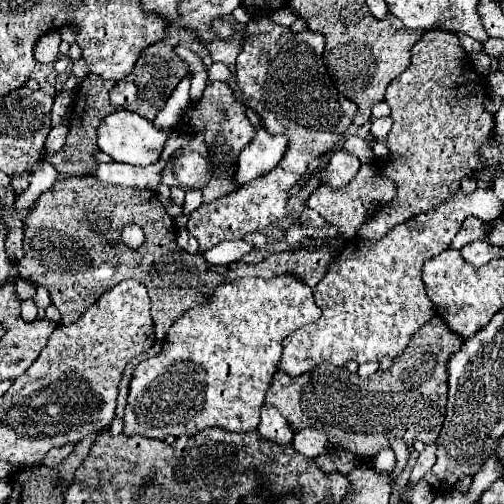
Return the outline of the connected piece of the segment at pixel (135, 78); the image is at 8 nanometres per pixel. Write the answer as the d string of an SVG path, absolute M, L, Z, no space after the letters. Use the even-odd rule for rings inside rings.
M155 43L155 45L149 45L145 53L141 53L141 57L137 59L137 65L133 69L131 75L127 75L127 81L135 83L137 89L139 89L139 97L133 105L129 105L129 111L135 111L139 113L141 117L145 117L147 121L153 121L155 115L165 107L169 95L173 93L175 85L189 73L187 65L177 57L175 49L171 43Z

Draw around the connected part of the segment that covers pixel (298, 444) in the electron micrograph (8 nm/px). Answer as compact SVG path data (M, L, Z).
M303 429L303 431L295 433L291 445L295 451L299 451L301 455L305 455L309 459L325 453L329 447L325 435L321 435L319 431L313 431L313 429Z

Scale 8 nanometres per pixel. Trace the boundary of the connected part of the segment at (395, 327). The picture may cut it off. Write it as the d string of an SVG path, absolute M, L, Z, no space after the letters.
M477 187L471 195L459 191L437 211L427 211L399 223L385 239L347 239L341 255L313 289L323 317L285 339L279 369L295 377L319 363L345 367L351 359L361 365L381 361L383 357L391 357L393 361L401 357L415 331L437 315L435 303L429 301L421 279L423 263L449 249L465 217L473 215L491 221L501 213L503 203L499 203L497 195L489 187Z

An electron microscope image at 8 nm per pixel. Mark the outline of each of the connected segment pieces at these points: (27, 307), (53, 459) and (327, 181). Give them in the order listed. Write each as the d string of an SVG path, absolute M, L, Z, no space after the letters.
M33 299L21 301L21 317L23 317L23 321L35 321L37 319L37 305L33 303Z
M69 443L69 445L63 445L63 447L55 447L53 451L49 451L49 453L43 457L43 465L45 465L45 467L55 467L55 465L59 465L59 463L75 449L75 445L77 445L77 443Z
M335 151L327 169L321 173L321 185L329 185L331 189L345 187L359 171L361 163L355 155L347 151Z

